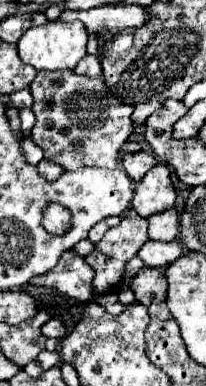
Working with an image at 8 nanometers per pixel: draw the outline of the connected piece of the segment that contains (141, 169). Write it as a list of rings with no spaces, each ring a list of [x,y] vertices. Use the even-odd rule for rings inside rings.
[[[141,150],[137,154],[123,154],[123,160],[121,160],[125,172],[135,180],[139,182],[139,178],[143,178],[147,174],[147,170],[151,170],[157,162],[153,158],[153,154]]]

